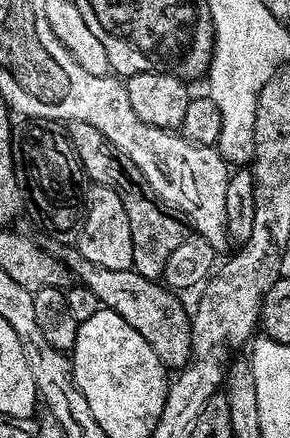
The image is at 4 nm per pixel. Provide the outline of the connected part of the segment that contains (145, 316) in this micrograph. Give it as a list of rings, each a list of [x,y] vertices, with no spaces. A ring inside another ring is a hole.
[[[71,249],[65,255],[65,262],[74,278],[84,287],[96,294],[100,304],[106,310],[117,313],[149,341],[149,349],[168,369],[182,369],[191,360],[191,315],[183,308],[183,303],[174,290],[168,289],[162,282],[141,277],[133,269],[118,271],[95,267],[80,255],[78,250]],[[179,298],[179,299],[178,299]],[[175,367],[175,368],[174,368]]]

